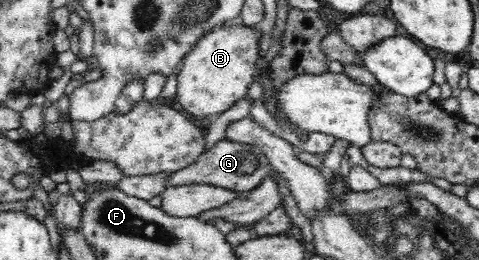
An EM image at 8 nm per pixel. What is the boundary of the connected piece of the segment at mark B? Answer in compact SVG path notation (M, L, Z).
M222 24L203 35L184 57L177 74L175 98L195 118L195 122L227 111L235 101L247 95L256 73L260 37L259 28L251 29L246 25L227 27Z

